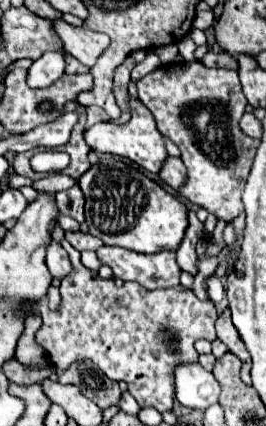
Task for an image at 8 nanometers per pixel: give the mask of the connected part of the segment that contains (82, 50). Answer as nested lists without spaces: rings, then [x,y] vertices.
[[[63,17],[53,19],[53,29],[57,35],[61,35],[63,51],[73,55],[87,67],[91,67],[97,61],[97,57],[105,51],[105,47],[109,45],[109,37],[105,33],[91,31],[83,25],[81,27],[69,25],[63,21]]]

